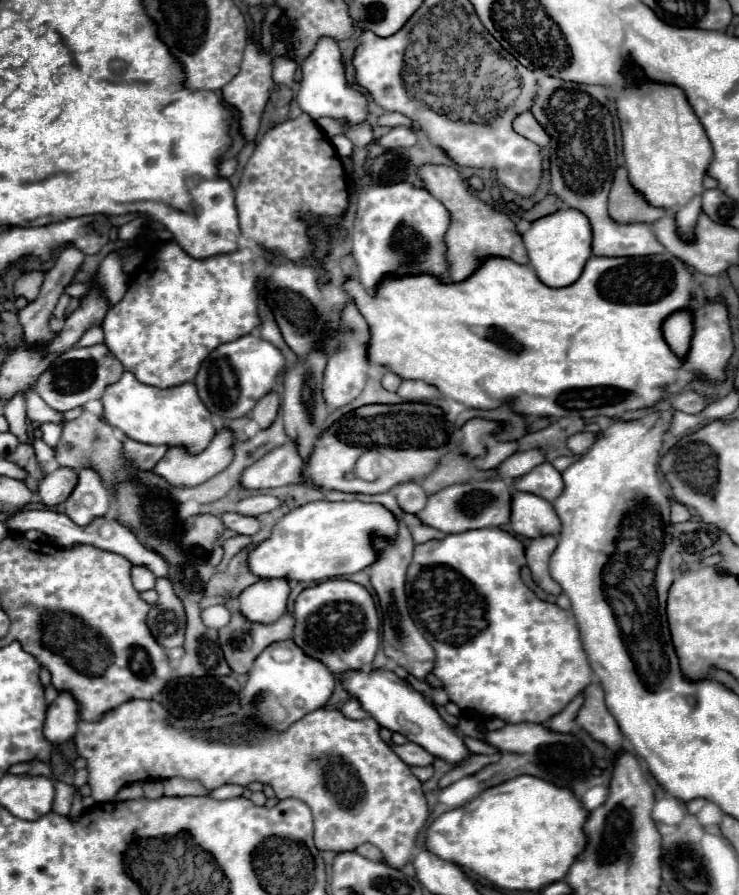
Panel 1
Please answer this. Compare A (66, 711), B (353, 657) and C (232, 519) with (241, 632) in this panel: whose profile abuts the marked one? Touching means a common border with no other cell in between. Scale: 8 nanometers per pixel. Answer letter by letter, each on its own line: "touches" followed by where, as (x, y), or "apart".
A: apart
B: touches (293, 625)
C: apart

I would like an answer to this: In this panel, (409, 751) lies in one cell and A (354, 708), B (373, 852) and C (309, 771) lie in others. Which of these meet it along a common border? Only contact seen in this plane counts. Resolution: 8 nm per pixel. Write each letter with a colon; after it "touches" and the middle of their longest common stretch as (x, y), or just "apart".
A: apart
B: apart
C: touches (399, 757)

